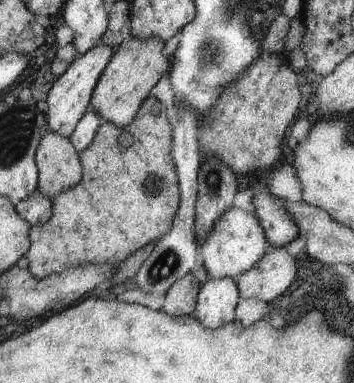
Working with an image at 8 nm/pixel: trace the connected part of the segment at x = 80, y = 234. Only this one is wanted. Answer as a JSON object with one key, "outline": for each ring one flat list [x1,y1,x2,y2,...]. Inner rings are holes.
{"outline":[[151,96,143,103,142,108,138,111,135,119,127,128,120,128,110,121,104,121,99,126,97,133,91,145,83,150,83,179,75,185,74,188,61,192,52,199,52,216,42,226,34,226,30,229,30,249,26,253,28,261,28,270,38,279,45,279,51,274,63,271,65,268,78,268,87,264,110,264,111,266,119,266,127,257,133,255,135,251,145,247,149,241,153,239,161,239,166,233,170,232,173,227,174,217,181,207,181,190,178,186,177,163,174,161,173,145,171,143,171,123,167,121,167,111,165,105,157,98]]}

